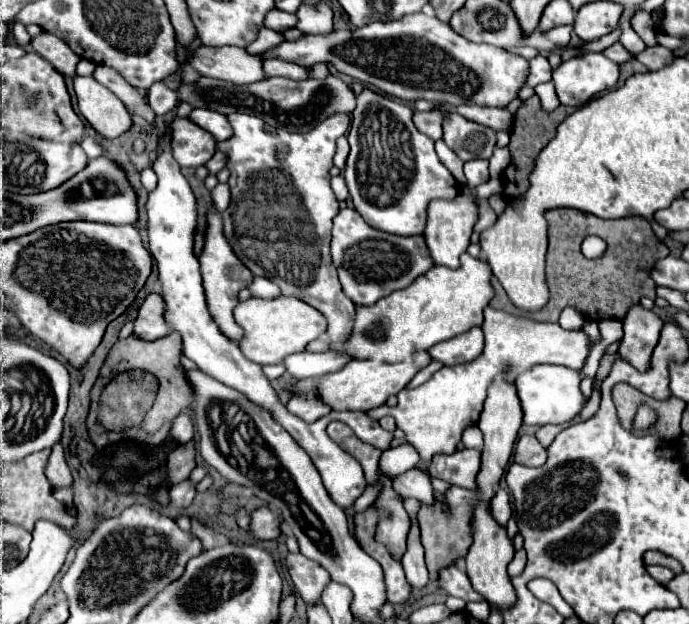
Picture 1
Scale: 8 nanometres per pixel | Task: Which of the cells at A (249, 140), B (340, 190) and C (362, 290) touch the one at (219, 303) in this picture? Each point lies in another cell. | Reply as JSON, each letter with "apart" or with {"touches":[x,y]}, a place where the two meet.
{"A":{"touches":[231,249]},"B":"apart","C":"apart"}

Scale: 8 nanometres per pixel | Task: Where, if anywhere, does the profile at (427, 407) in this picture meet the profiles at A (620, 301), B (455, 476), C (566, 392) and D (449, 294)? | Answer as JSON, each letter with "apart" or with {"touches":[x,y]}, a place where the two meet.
{"A":{"touches":[521,315]},"B":{"touches":[440,453]},"C":{"touches":[549,364]},"D":{"touches":[483,315]}}

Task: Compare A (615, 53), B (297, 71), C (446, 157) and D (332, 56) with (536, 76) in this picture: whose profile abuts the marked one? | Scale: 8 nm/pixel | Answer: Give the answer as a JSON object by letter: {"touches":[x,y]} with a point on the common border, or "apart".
{"A":"apart","B":"apart","C":"apart","D":{"touches":[527,73]}}

